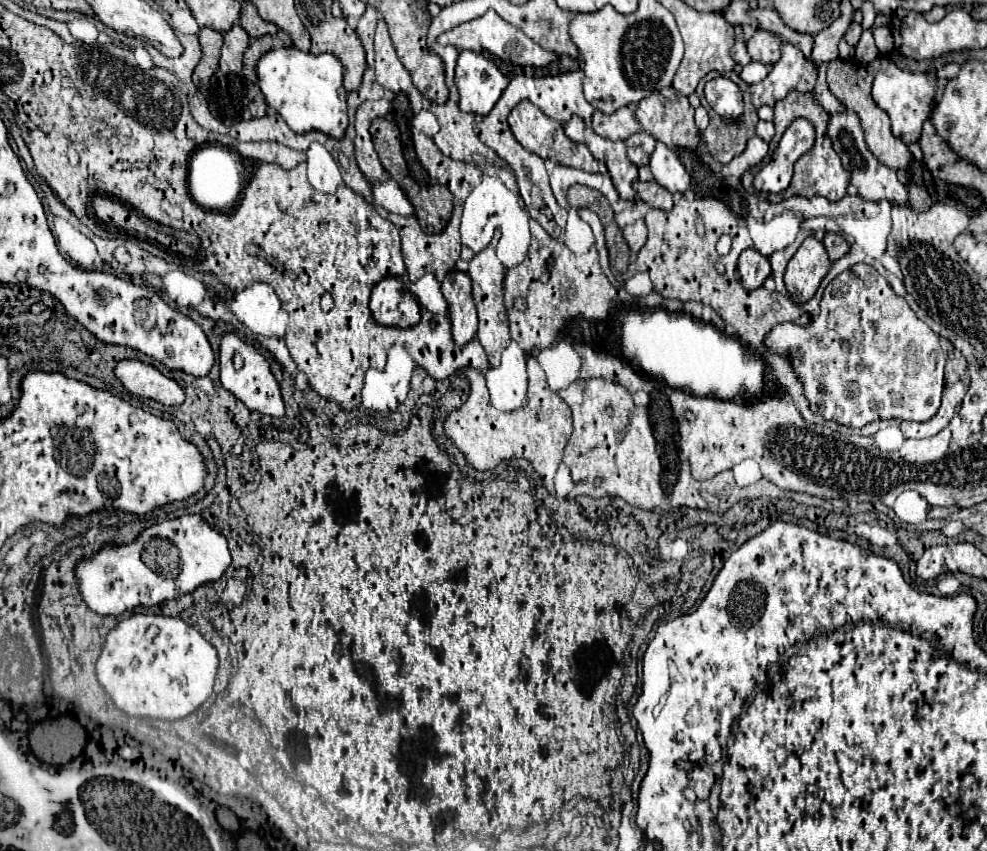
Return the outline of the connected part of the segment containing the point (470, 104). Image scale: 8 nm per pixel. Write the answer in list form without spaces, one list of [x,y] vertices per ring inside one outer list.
[[[461,51],[455,67],[455,85],[459,89],[459,109],[465,113],[487,115],[509,79],[491,59],[475,51]]]

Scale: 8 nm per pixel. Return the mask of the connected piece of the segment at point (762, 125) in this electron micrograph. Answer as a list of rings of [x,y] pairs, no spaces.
[[[759,121],[757,123],[757,135],[763,139],[763,141],[771,141],[773,135],[775,135],[775,129],[773,129],[773,123],[771,121]]]

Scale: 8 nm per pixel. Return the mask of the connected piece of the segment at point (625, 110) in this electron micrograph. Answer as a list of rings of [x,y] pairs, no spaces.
[[[621,107],[613,115],[605,115],[601,111],[593,113],[593,131],[611,141],[625,141],[627,137],[641,131],[635,113],[631,107]]]

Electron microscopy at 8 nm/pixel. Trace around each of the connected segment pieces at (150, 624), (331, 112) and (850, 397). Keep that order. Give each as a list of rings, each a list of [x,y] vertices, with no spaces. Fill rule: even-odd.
[[[133,615],[121,621],[105,639],[97,661],[99,683],[117,709],[133,717],[177,721],[201,707],[219,669],[217,649],[183,619],[163,615]]]
[[[297,47],[267,51],[257,63],[257,85],[265,95],[265,101],[295,133],[321,131],[335,139],[343,137],[347,129],[347,93],[343,89],[343,67],[335,55],[311,55]]]
[[[857,263],[839,273],[823,291],[819,303],[819,315],[811,317],[807,327],[795,323],[779,323],[765,335],[767,351],[775,351],[791,361],[799,381],[803,383],[803,395],[809,401],[809,409],[823,419],[837,421],[847,427],[865,427],[879,419],[905,419],[905,421],[929,421],[939,405],[943,391],[943,367],[947,355],[935,335],[909,307],[905,297],[897,295],[889,283],[865,263]]]

